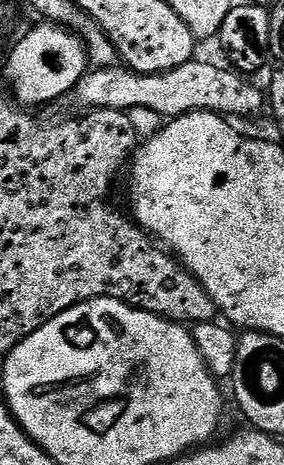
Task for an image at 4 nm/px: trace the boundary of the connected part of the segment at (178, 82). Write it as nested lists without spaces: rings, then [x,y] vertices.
[[[191,60],[183,66],[159,74],[138,74],[122,64],[94,68],[78,81],[76,95],[78,94],[86,108],[127,112],[132,108],[152,108],[152,112],[160,112],[166,120],[179,118],[182,114],[195,114],[198,110],[233,116],[235,119],[261,112],[262,104],[264,108],[263,91],[261,94],[246,79],[249,77],[238,72],[233,74],[232,71],[225,70],[222,66],[213,66],[210,62],[198,61]]]

